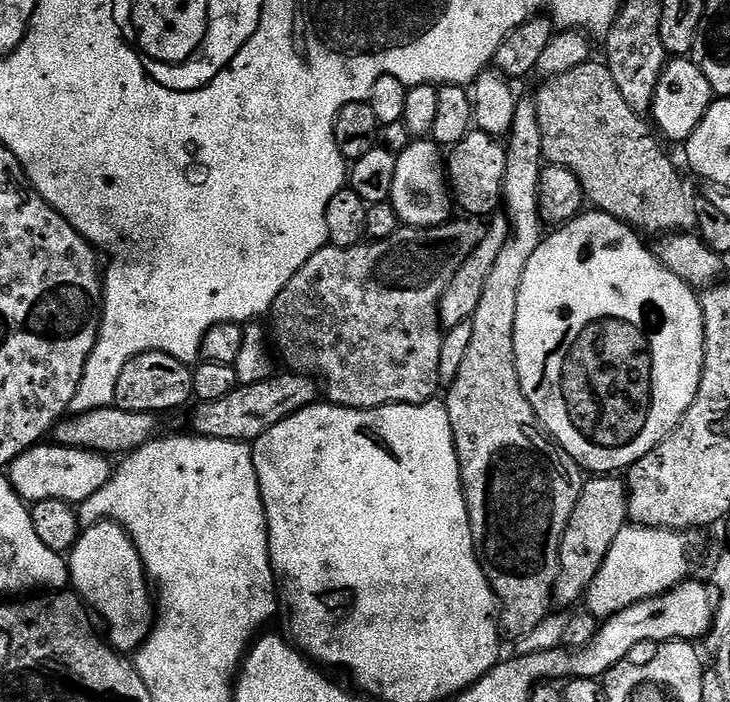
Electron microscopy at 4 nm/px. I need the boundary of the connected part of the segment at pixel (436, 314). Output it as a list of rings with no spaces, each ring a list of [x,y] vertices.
[[[452,218],[434,228],[411,228],[401,227],[400,231],[395,232],[389,240],[374,240],[358,244],[354,248],[334,248],[327,247],[318,250],[318,254],[314,254],[306,262],[306,266],[302,266],[302,270],[298,270],[298,274],[294,274],[294,278],[290,278],[290,282],[286,282],[286,286],[282,290],[282,294],[278,294],[278,298],[272,303],[272,311],[270,319],[272,319],[272,336],[276,339],[276,348],[280,351],[280,356],[284,359],[283,367],[285,369],[299,372],[301,376],[315,377],[317,375],[316,368],[320,371],[319,379],[322,381],[322,392],[326,395],[327,403],[341,404],[344,408],[380,408],[384,404],[427,404],[433,399],[432,396],[436,391],[442,388],[440,379],[438,378],[438,361],[442,359],[442,342],[444,341],[445,329],[440,322],[440,299],[445,290],[450,286],[450,282],[454,278],[454,274],[458,274],[458,270],[462,266],[462,262],[466,262],[466,258],[470,258],[470,254],[478,246],[478,242],[482,242],[486,231],[486,224],[480,218],[460,218],[457,220]]]

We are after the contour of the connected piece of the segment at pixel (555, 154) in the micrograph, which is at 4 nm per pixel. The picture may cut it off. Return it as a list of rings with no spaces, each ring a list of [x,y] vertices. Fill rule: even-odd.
[[[589,62],[561,76],[545,79],[541,83],[544,85],[541,86],[540,93],[535,93],[545,161],[548,164],[566,166],[566,170],[575,174],[584,191],[585,201],[593,209],[623,220],[641,233],[671,234],[691,229],[696,222],[692,209],[694,200],[691,195],[688,197],[688,192],[680,181],[679,170],[664,153],[665,145],[654,135],[649,121],[641,113],[634,111],[626,98],[622,98],[622,90],[618,90],[614,74],[610,74],[607,63],[596,63]]]

